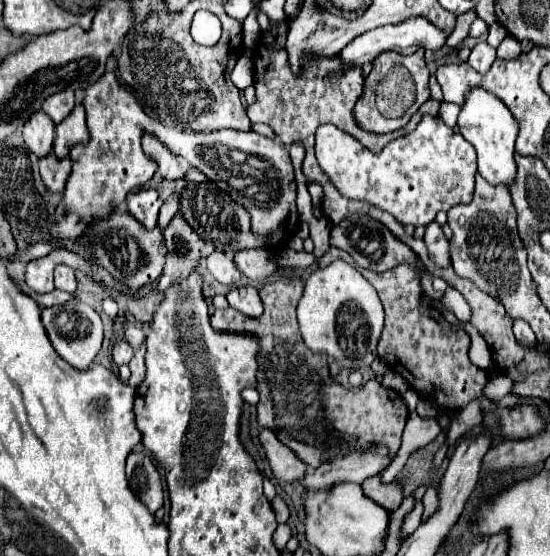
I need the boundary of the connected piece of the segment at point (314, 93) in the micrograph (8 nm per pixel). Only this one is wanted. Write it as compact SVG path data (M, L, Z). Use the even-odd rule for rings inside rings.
M272 22L272 28L268 32L262 32L262 40L260 40L260 46L256 48L256 58L272 58L272 66L258 66L256 68L256 100L254 104L248 104L246 106L246 114L252 122L266 122L274 132L276 136L288 146L296 140L302 140L304 142L304 148L306 148L306 156L304 156L304 166L302 166L302 172L308 180L320 184L324 188L324 200L322 200L322 208L324 208L324 216L332 222L332 224L340 224L348 214L352 212L358 212L362 210L364 214L372 216L374 220L378 220L380 224L384 224L396 238L408 242L406 234L404 234L404 226L392 218L392 214L380 210L380 208L374 208L374 206L368 206L364 202L354 202L354 200L346 200L344 196L340 196L340 192L332 186L332 182L328 182L328 178L324 178L318 162L316 162L316 156L314 156L314 134L316 134L316 128L320 124L334 124L338 126L340 130L346 130L350 132L352 136L360 138L360 142L372 150L372 152L380 152L388 142L392 142L394 138L398 136L404 136L408 132L412 132L416 128L416 122L424 116L424 114L438 114L438 108L440 108L440 102L438 100L426 100L418 112L410 118L410 122L396 130L396 132L388 132L388 134L374 134L374 132L368 132L364 128L358 126L356 118L354 118L354 106L356 106L356 100L360 98L362 94L362 84L364 84L364 78L360 74L360 68L348 68L344 66L344 76L342 78L316 78L314 74L292 74L288 70L288 60L286 60L286 54L284 54L284 38L286 38L286 32L288 32L288 24L282 22L282 24L274 24Z

